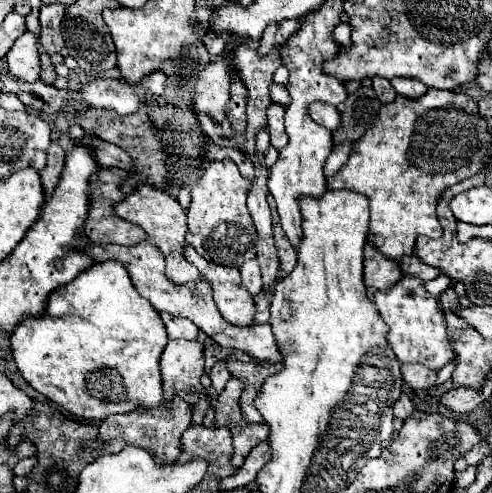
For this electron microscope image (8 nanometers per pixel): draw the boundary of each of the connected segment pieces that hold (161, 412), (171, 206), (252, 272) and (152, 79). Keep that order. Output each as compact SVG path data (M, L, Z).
M174 398L174 402L176 402L174 406L160 404L158 408L152 408L152 410L130 412L126 416L112 416L112 440L120 436L126 444L132 444L150 452L158 464L172 464L178 458L180 436L190 426L190 420L192 420L192 408L182 398Z
M138 184L136 190L126 196L124 200L116 202L114 204L114 212L118 218L124 218L128 222L134 222L136 226L140 226L146 236L148 236L148 242L152 242L166 258L166 278L176 282L176 284L186 284L186 282L192 282L192 280L200 280L198 276L198 270L186 262L186 258L182 256L182 248L186 246L186 212L180 208L180 204L176 202L174 196L166 194L166 192L160 192L160 190L154 190L152 186L148 184Z
M246 260L246 264L242 264L240 268L240 278L242 278L242 284L244 288L256 296L260 290L262 290L262 276L260 276L260 266L256 260Z
M154 72L146 78L146 88L156 96L160 104L164 104L164 82L166 82L166 76L162 72Z

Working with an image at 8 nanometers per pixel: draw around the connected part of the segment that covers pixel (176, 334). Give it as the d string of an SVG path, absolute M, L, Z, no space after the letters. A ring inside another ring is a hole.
M160 314L164 324L166 324L166 330L168 330L168 336L174 338L174 340L196 340L198 338L198 328L186 320L186 318L176 318L176 316L170 316L170 314Z

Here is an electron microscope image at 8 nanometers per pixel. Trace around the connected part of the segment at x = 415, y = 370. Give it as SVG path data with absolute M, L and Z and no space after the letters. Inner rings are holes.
M406 364L406 366L402 366L400 370L402 370L404 382L406 382L410 388L414 388L414 390L418 390L418 388L428 390L428 388L434 384L436 376L438 376L438 372L430 372L428 368L422 368L420 364Z

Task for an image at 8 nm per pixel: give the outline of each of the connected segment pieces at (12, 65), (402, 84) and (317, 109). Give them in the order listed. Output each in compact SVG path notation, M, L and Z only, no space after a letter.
M24 32L14 46L6 54L6 64L8 72L20 80L26 82L36 82L40 74L40 64L38 64L38 50L36 50L38 38L30 32Z
M394 78L392 86L400 96L410 98L410 100L416 100L428 92L424 84L418 84L418 80L410 80L410 78Z
M324 102L312 103L312 106L308 108L308 114L310 114L310 118L312 118L316 124L320 124L320 126L332 130L332 132L334 132L334 128L338 128L338 124L340 124L338 110L336 110L334 106L330 106L330 104L324 104Z

